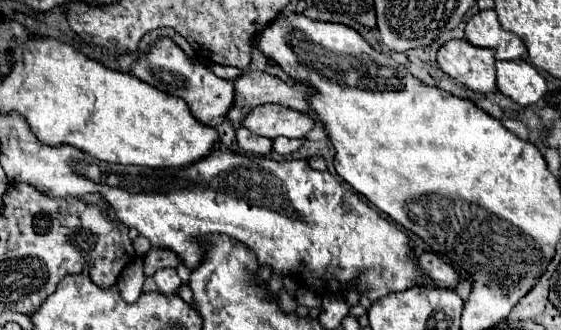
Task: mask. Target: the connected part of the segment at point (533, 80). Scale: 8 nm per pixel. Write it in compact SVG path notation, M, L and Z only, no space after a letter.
M525 60L497 62L497 88L521 106L531 106L545 96L545 78Z

